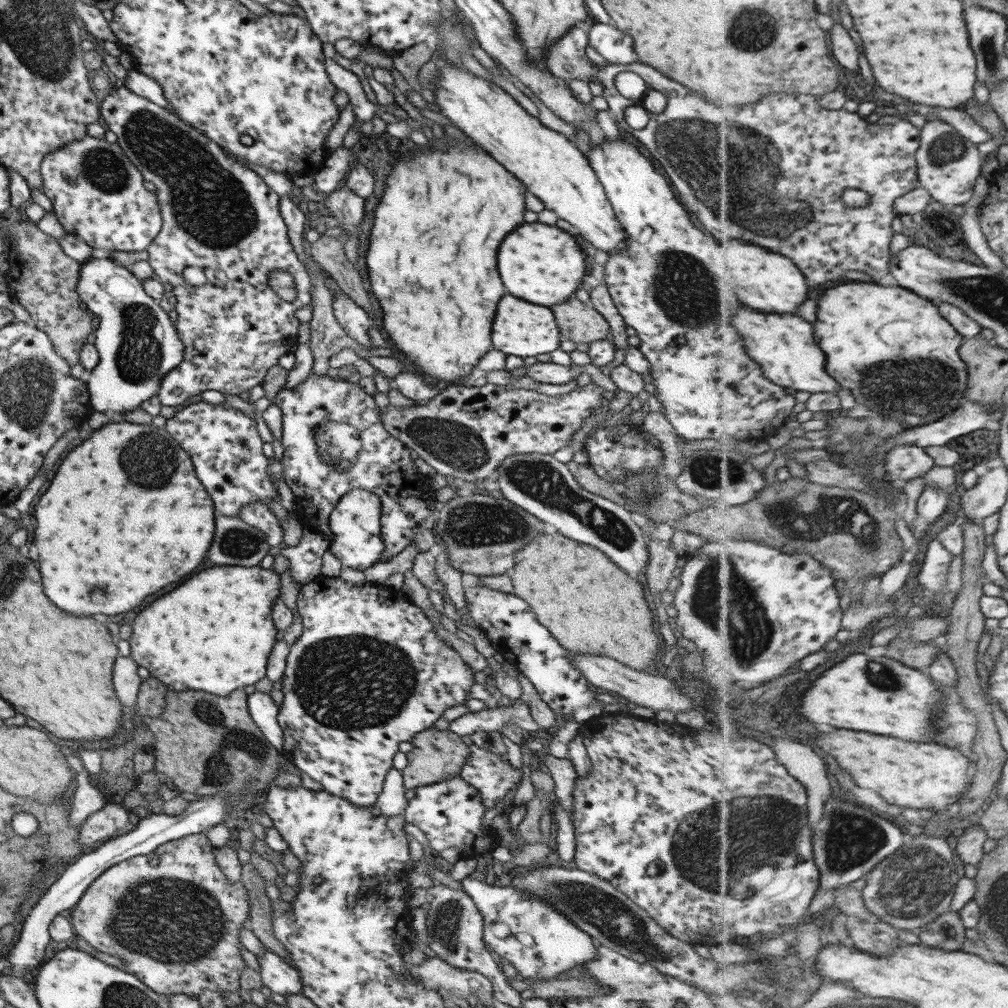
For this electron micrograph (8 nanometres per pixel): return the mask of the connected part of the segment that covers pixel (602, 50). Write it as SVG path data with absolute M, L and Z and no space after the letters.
M594 23L587 35L588 45L610 65L632 65L636 63L636 54L632 38L624 32L618 32L614 26Z

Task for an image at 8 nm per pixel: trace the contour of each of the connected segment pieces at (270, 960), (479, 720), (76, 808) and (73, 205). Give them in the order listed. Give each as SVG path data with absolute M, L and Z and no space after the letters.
M266 950L262 956L258 956L260 968L258 971L261 981L272 993L282 996L298 995L303 992L302 981L298 969L290 966L282 960L278 954Z
M520 699L504 701L496 708L483 709L478 712L466 713L464 716L460 716L460 718L453 720L449 725L449 729L452 730L454 734L458 734L458 736L462 737L480 731L500 732L500 730L504 727L507 727L509 723L517 724L524 730L524 732L535 733L540 729L540 726L538 726L538 723L532 718L532 714L530 714L530 706L528 706L524 700Z
M71 749L66 750L65 759L76 772L76 788L73 791L70 826L80 826L91 814L98 812L107 799L102 790L94 788L88 780L89 772L80 757Z
M87 135L78 140L78 142L70 142L50 154L44 156L42 160L40 175L43 179L42 191L50 200L52 201L53 212L56 218L60 221L64 230L68 233L72 233L84 241L88 246L92 248L106 248L110 251L122 251L122 252L140 252L140 250L147 250L148 245L150 245L155 236L160 232L163 225L163 220L161 217L160 207L158 206L158 199L156 198L156 193L154 191L148 191L144 188L144 176L140 173L140 170L136 169L136 166L130 162L130 159L124 154L124 151L120 148L118 143L110 144L105 138L92 138L92 136Z

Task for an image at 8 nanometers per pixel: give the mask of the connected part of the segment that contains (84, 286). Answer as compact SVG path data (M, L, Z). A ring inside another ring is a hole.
M90 258L80 266L80 278L76 286L76 293L80 300L87 304L89 310L99 317L93 331L99 361L98 364L86 374L88 385L89 404L92 411L116 412L128 414L140 409L140 404L158 394L162 378L174 370L184 360L184 343L180 340L178 329L170 320L168 312L159 305L159 300L152 298L144 290L143 283L130 272L128 265L116 263L113 258Z

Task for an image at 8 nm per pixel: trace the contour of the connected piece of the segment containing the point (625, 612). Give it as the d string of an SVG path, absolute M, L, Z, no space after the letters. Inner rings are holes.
M547 531L542 534L539 538L530 542L528 546L524 546L524 550L520 550L515 557L514 566L510 570L510 578L513 583L513 594L518 598L523 598L534 614L536 615L536 620L544 625L551 633L552 636L559 642L566 651L570 654L579 653L580 655L594 655L604 656L612 658L617 662L625 664L630 668L638 671L650 671L653 670L655 661L657 660L657 655L661 650L660 638L654 632L654 615L646 603L646 598L644 597L643 586L636 580L632 579L620 566L618 566L613 561L610 561L600 550L592 550L589 545L580 546L580 542L575 542L570 538L564 537L555 531Z

